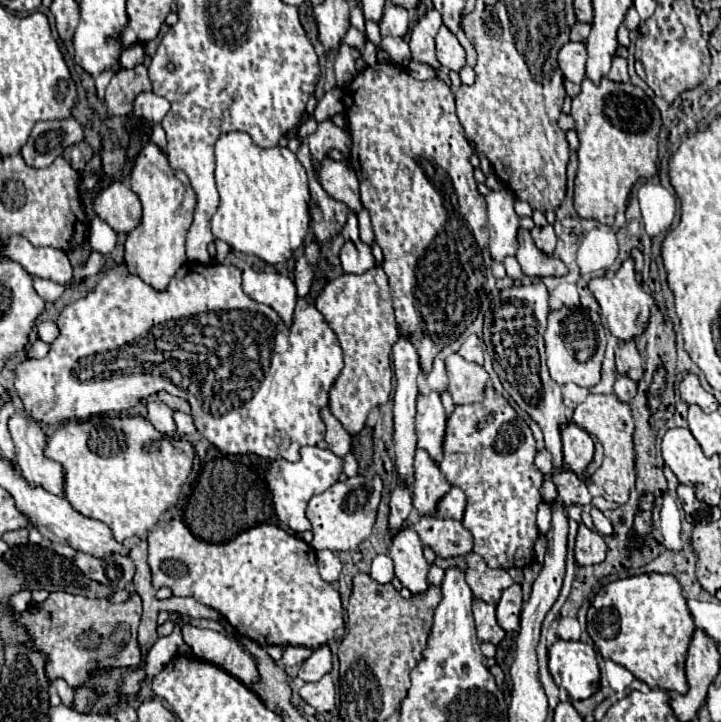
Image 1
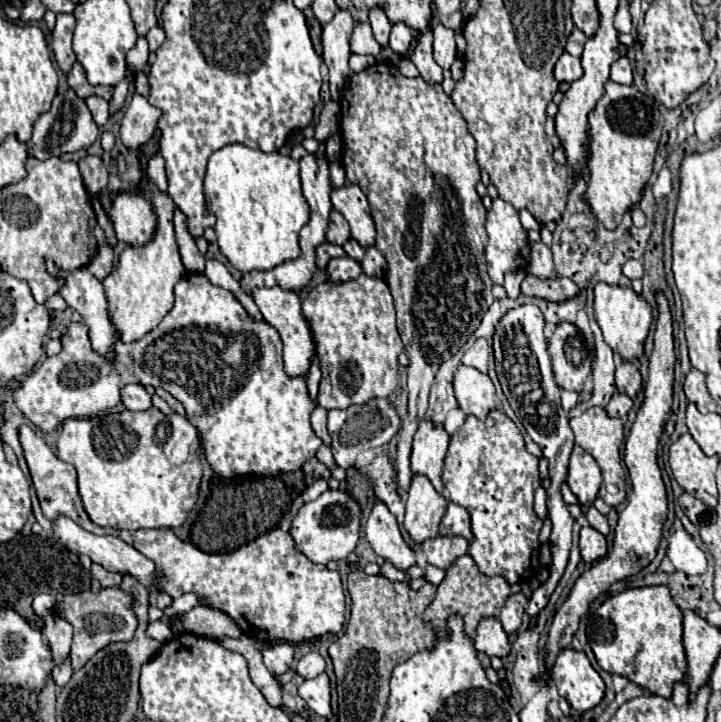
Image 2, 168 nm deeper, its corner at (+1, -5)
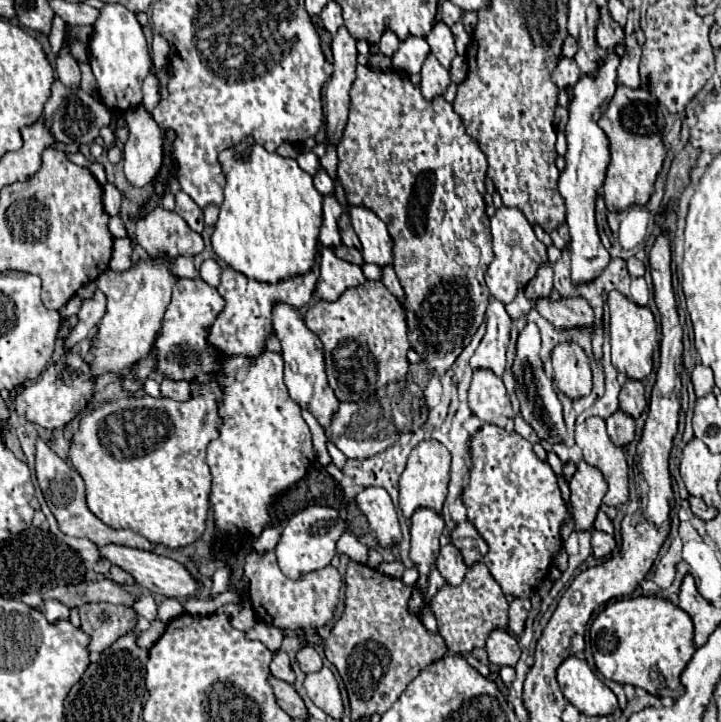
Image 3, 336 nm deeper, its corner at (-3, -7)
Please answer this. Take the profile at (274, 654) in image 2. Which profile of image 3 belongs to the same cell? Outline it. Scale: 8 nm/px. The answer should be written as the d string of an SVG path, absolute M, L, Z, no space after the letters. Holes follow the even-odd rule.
M275 651L275 659L271 661L271 675L287 683L295 681L295 673L291 669L291 661L285 651Z

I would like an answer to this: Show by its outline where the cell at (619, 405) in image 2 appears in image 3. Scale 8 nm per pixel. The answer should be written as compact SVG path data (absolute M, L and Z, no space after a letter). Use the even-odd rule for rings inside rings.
M617 411L607 419L607 433L613 445L625 449L635 437L635 421L629 415L623 415L623 411Z

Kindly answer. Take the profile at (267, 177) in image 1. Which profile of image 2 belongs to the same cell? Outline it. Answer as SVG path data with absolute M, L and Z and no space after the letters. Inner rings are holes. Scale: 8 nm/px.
M241 143L225 145L223 149L215 151L209 157L203 191L207 199L207 213L217 217L217 225L215 225L217 245L221 253L229 259L229 263L241 273L247 273L253 269L269 271L301 255L299 231L309 221L309 205L301 193L299 161L285 157L277 151L263 153L257 149L249 149L247 145L241 145Z

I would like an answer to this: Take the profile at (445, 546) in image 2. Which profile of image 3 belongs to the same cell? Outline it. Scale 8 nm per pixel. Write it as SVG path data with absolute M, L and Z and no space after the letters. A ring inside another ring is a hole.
M451 543L441 547L439 559L437 559L437 569L449 585L459 585L467 573L467 565L463 563L461 551Z

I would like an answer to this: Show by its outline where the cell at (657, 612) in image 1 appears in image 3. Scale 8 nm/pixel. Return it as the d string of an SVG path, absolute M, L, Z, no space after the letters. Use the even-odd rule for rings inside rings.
M657 595L609 603L591 625L591 649L605 679L641 687L657 697L679 699L685 691L679 677L695 653L691 617Z

